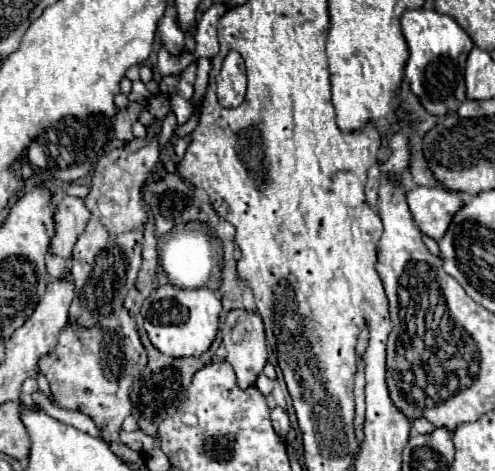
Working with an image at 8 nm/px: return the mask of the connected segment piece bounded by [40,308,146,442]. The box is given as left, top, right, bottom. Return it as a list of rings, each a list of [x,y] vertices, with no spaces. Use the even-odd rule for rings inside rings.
[[[118,308],[102,318],[94,330],[74,330],[66,326],[60,332],[58,346],[52,354],[42,358],[40,372],[50,382],[56,406],[66,410],[80,410],[90,416],[102,432],[106,442],[118,442],[122,420],[130,414],[130,386],[132,378],[146,366],[146,350],[140,342],[136,322],[128,310]]]

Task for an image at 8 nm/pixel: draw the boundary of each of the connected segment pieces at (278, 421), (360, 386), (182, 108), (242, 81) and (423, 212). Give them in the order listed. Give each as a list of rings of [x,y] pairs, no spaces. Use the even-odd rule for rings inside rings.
[[[276,406],[276,408],[272,410],[272,426],[274,426],[274,430],[276,430],[276,434],[278,434],[280,438],[284,438],[284,436],[288,434],[290,420],[288,420],[288,414],[286,414],[284,408]]]
[[[362,362],[358,364],[354,394],[356,394],[356,436],[358,436],[358,440],[362,440],[362,422],[364,422],[364,416],[362,416],[362,410],[364,410],[364,372],[362,372]]]
[[[174,96],[172,100],[172,112],[176,114],[176,120],[178,120],[178,126],[182,126],[190,116],[192,116],[192,112],[194,112],[194,106],[198,104],[196,100],[184,100],[182,96]]]
[[[232,50],[224,58],[216,84],[218,84],[218,100],[224,108],[236,108],[242,104],[246,94],[246,66],[236,50]]]
[[[414,186],[406,192],[406,200],[418,230],[434,240],[442,238],[454,210],[462,206],[460,194],[444,188]]]

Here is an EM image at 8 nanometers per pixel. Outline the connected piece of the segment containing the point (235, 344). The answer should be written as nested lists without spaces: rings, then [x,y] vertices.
[[[240,308],[230,310],[222,334],[224,346],[228,350],[226,360],[236,372],[238,386],[252,386],[256,382],[256,376],[262,372],[268,354],[260,314]]]

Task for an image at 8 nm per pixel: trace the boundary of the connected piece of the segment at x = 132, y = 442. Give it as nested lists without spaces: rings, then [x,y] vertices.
[[[141,430],[132,432],[121,431],[119,440],[121,443],[137,452],[147,452],[160,445],[157,438],[152,438],[151,436],[143,433]]]

